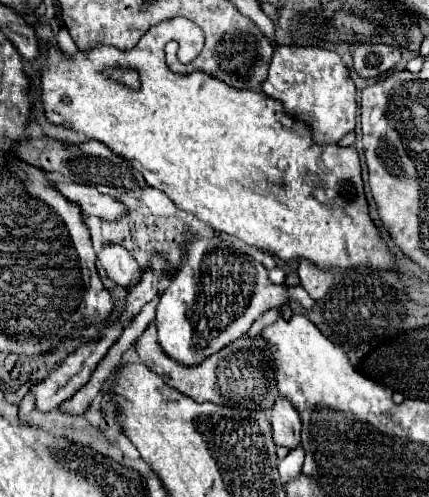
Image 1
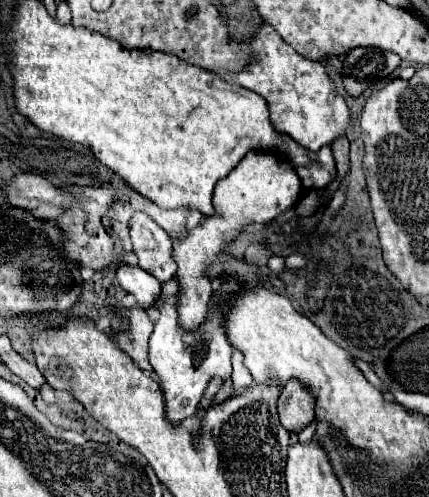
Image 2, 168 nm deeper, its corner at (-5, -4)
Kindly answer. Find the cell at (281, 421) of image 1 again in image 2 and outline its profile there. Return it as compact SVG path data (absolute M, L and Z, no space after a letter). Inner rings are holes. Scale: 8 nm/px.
M289 380L281 390L277 410L289 432L301 432L315 418L315 396L299 380Z

